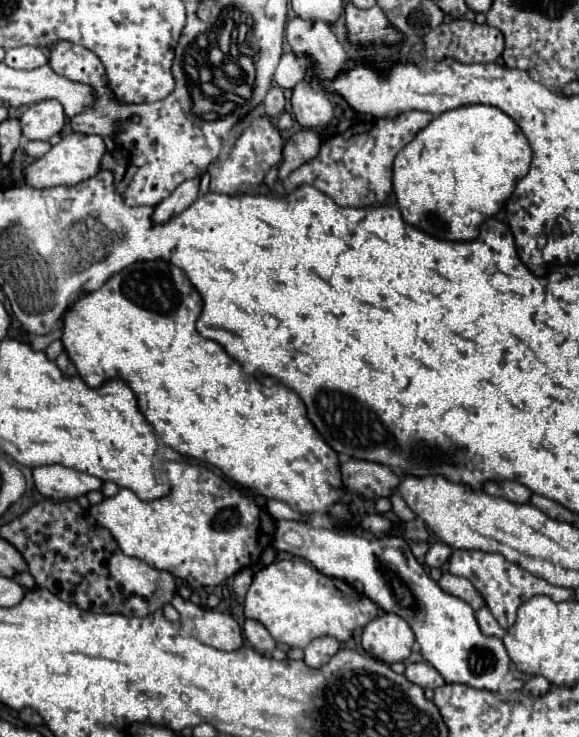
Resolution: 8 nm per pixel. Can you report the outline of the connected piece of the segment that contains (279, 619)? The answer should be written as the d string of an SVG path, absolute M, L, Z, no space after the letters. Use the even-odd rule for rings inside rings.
M279 560L257 572L245 596L245 616L261 622L277 642L289 648L305 648L313 638L335 636L347 642L357 628L363 628L379 614L379 606L359 594L345 580L329 578L303 560Z

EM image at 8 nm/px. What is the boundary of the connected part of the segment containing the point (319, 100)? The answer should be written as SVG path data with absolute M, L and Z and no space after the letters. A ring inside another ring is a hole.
M297 84L291 96L291 112L295 120L309 130L325 128L333 118L333 106L327 94L313 90L307 84Z

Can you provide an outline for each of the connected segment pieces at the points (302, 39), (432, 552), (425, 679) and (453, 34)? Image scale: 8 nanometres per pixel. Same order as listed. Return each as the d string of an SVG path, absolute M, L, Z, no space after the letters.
M295 16L287 22L285 34L295 54L309 56L315 62L317 76L335 78L347 68L347 54L323 20L303 20Z
M435 542L435 544L431 544L431 548L429 548L427 556L425 556L425 562L431 568L439 568L439 566L443 566L451 558L451 554L453 554L451 546L447 546L443 542Z
M417 662L417 664L409 664L405 670L405 678L421 688L439 688L443 686L443 678L441 674L427 662Z
M451 20L447 24L437 26L425 36L425 50L421 58L431 58L431 60L441 60L441 58L455 58L463 64L473 64L473 62L495 62L505 48L503 34L497 28L491 28L487 24L475 24L471 20Z

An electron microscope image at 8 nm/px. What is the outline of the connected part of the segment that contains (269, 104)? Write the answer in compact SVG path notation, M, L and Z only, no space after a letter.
M275 86L275 88L271 88L271 90L267 92L265 102L263 102L263 108L265 108L265 114L267 114L269 118L275 118L275 116L279 116L279 114L285 110L285 104L287 104L287 98L285 98L283 88Z

